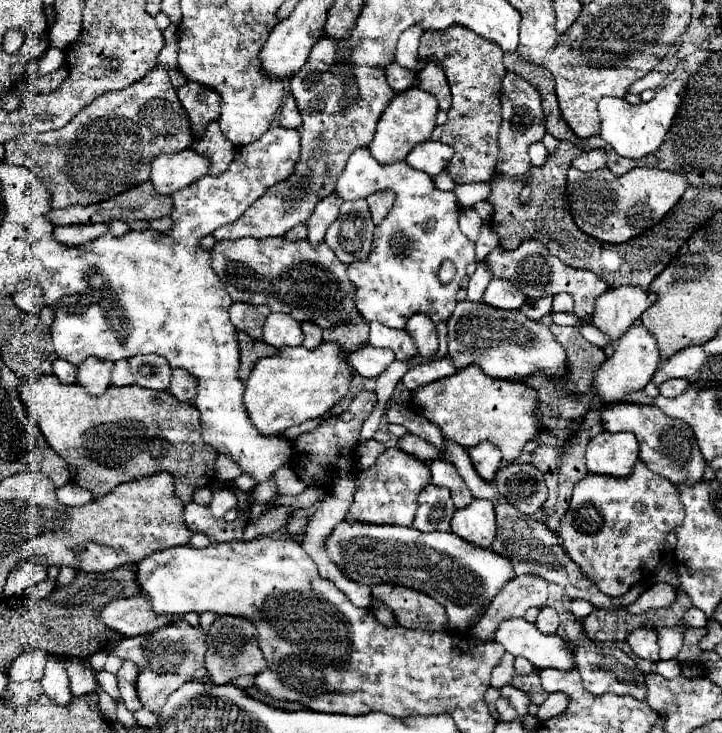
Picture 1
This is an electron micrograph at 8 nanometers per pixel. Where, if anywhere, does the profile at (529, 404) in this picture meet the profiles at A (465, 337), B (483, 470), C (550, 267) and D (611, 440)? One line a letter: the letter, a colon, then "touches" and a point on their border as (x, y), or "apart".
A: touches (489, 375)
B: touches (490, 443)
C: apart
D: apart

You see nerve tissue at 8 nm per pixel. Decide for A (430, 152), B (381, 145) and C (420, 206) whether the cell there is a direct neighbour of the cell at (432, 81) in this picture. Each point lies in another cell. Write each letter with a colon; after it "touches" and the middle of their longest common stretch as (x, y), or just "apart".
A: apart
B: touches (429, 93)
C: apart

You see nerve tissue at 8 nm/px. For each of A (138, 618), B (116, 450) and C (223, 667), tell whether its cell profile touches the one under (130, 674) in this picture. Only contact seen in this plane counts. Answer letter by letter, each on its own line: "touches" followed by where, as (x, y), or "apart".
A: apart
B: apart
C: apart

